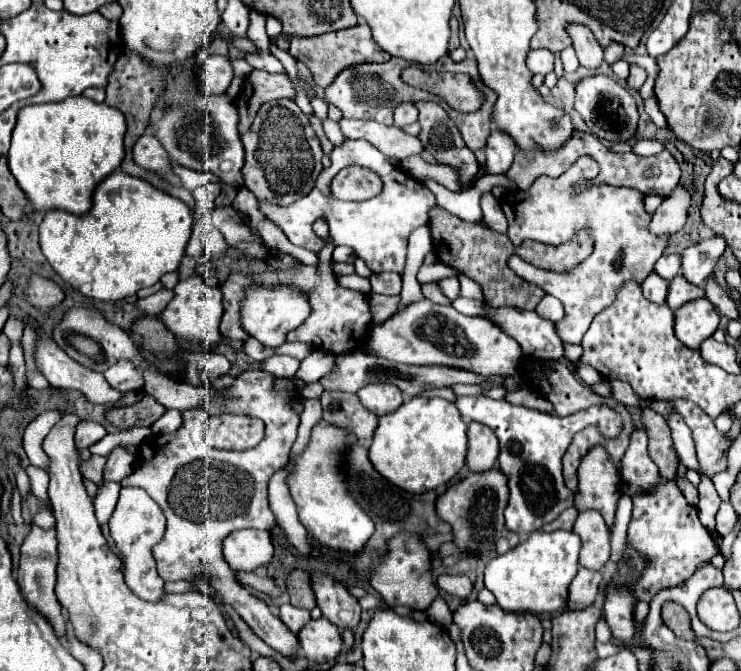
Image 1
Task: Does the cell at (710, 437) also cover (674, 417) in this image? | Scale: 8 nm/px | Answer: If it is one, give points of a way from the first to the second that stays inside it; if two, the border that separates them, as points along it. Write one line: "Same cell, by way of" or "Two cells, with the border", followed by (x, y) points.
Two cells, with the border (673, 408), (676, 409), (683, 416), (685, 423), (690, 427), (690, 430), (692, 431), (692, 436), (696, 447), (698, 470)

